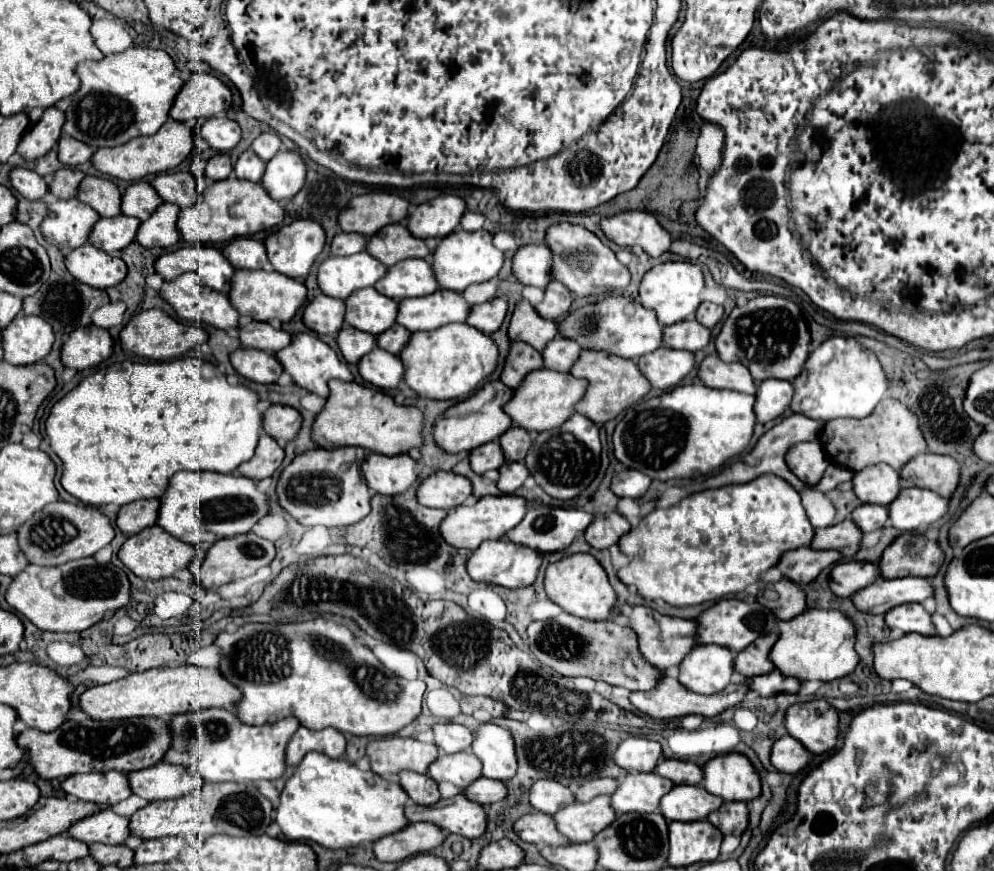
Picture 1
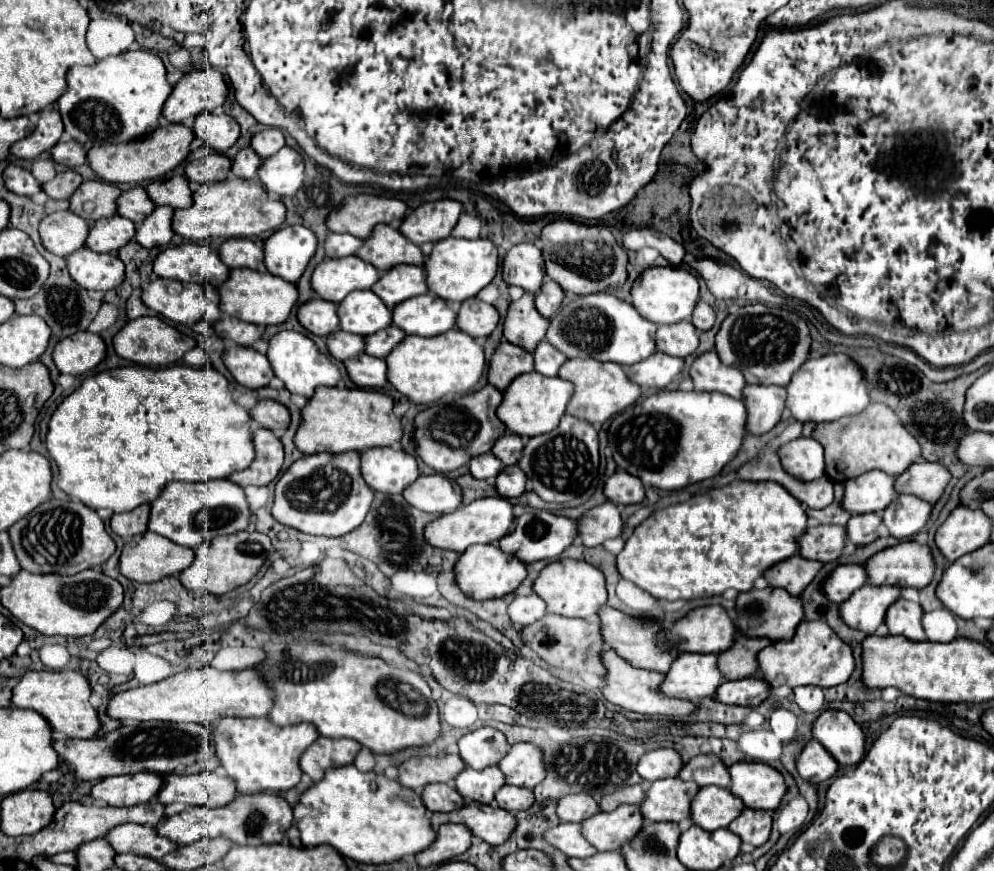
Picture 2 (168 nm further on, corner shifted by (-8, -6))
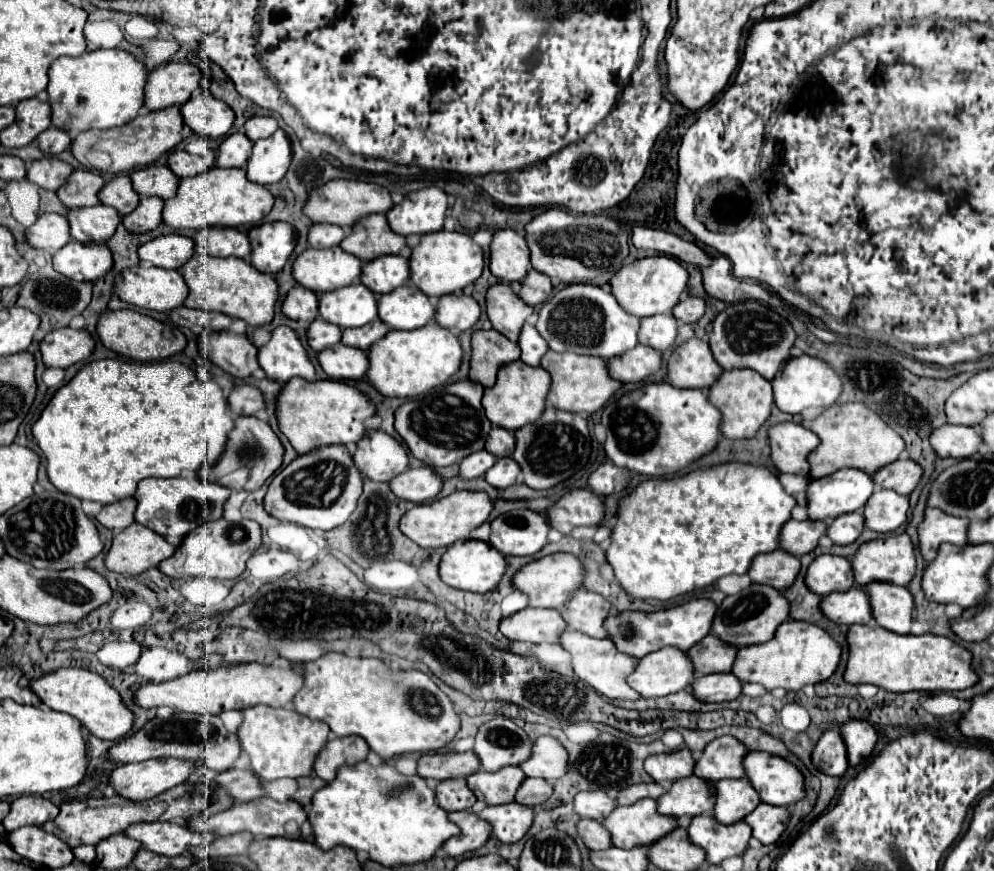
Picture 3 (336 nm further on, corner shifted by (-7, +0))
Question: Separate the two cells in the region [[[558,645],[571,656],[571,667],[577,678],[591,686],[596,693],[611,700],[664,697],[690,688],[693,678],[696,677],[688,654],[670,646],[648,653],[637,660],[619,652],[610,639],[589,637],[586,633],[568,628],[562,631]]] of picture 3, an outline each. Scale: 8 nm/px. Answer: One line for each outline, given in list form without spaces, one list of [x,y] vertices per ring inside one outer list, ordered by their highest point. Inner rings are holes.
[[[566,628],[559,637],[558,645],[561,645],[564,651],[571,656],[571,667],[573,667],[577,678],[584,681],[587,686],[591,686],[596,693],[611,700],[640,699],[639,694],[626,683],[626,677],[636,669],[638,660],[619,652],[610,639],[597,639],[589,637],[586,633]]]
[[[667,646],[641,657],[626,683],[640,698],[647,699],[684,691],[695,677],[688,654]]]

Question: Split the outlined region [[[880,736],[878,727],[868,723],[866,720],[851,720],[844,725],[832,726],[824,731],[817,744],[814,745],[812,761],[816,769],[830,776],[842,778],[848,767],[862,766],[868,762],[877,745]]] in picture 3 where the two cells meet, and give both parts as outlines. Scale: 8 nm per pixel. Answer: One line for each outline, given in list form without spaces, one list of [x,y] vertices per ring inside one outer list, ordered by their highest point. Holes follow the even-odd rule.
[[[851,720],[839,728],[850,766],[862,766],[865,761],[868,762],[880,736],[878,727],[866,720]]]
[[[832,726],[824,731],[822,737],[814,745],[812,761],[816,769],[826,775],[842,778],[850,764],[839,727]]]

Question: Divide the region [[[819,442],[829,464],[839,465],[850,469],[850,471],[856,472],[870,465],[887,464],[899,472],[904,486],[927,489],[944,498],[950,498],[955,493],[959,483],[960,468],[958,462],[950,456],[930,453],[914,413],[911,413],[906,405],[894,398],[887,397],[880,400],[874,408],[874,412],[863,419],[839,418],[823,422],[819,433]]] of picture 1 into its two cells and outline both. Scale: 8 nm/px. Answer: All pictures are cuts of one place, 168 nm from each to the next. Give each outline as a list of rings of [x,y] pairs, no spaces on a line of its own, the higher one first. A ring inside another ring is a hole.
[[[889,397],[880,400],[874,412],[863,419],[839,418],[823,422],[819,442],[829,464],[854,472],[877,464],[890,465],[890,468],[900,472],[910,459],[929,452],[914,413],[900,401]]]
[[[924,452],[906,462],[899,475],[904,486],[918,487],[950,498],[959,483],[958,462],[950,456]]]

